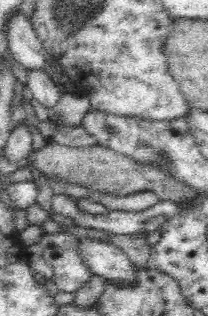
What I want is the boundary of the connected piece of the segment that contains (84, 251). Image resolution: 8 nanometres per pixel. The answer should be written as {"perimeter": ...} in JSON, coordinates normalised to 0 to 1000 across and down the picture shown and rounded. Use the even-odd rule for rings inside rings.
{"perimeter":[[[385,753],[375,801],[442,867],[490,873],[500,886],[591,902],[635,902],[654,889],[649,839],[543,769]]]}

